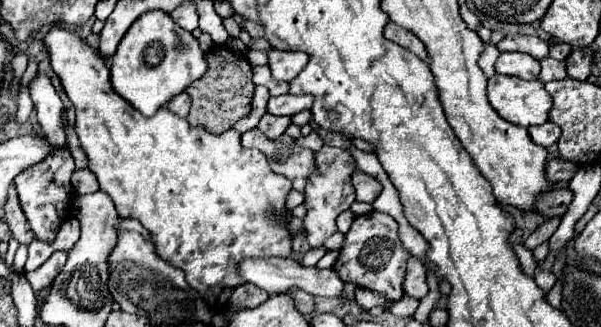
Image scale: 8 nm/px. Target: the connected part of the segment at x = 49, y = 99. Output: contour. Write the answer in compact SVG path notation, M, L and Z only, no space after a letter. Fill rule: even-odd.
M38 73L30 81L28 89L30 89L30 97L34 101L34 107L38 111L38 121L42 125L44 137L56 145L62 145L66 141L64 129L62 129L62 115L60 115L64 105L60 101L50 77Z

